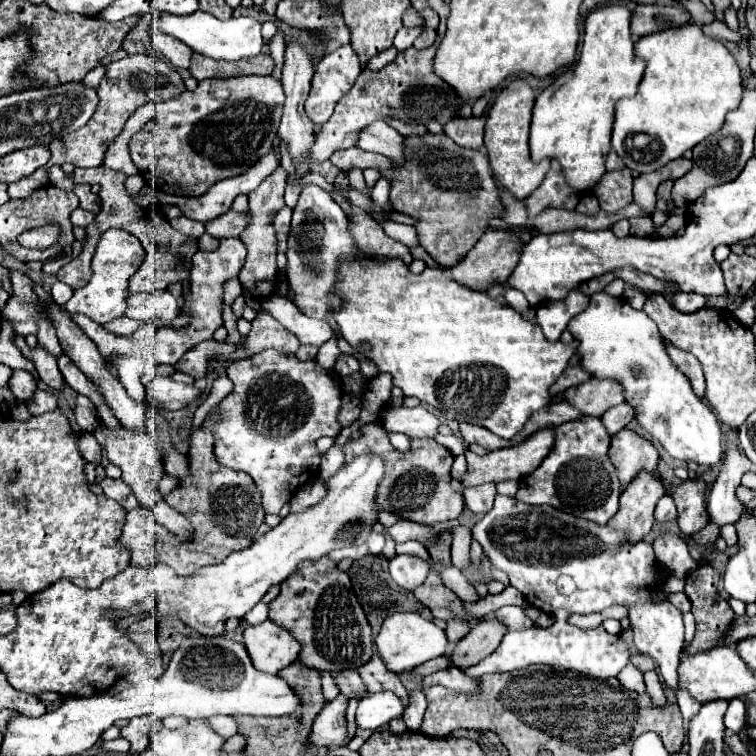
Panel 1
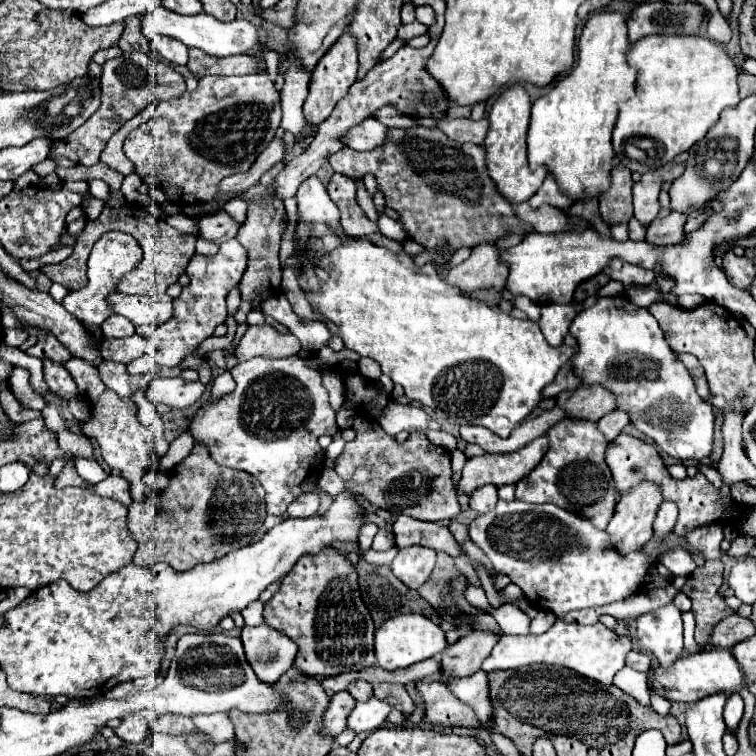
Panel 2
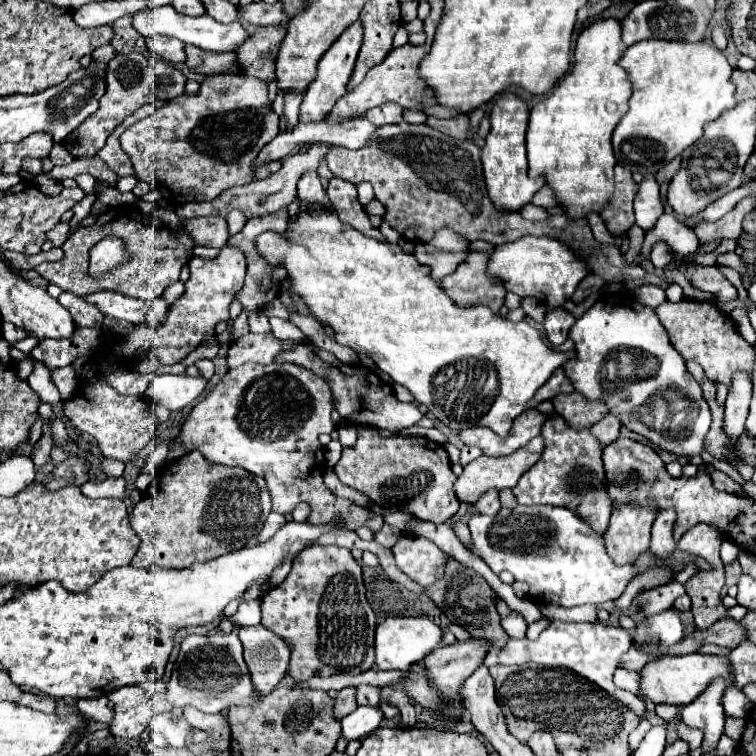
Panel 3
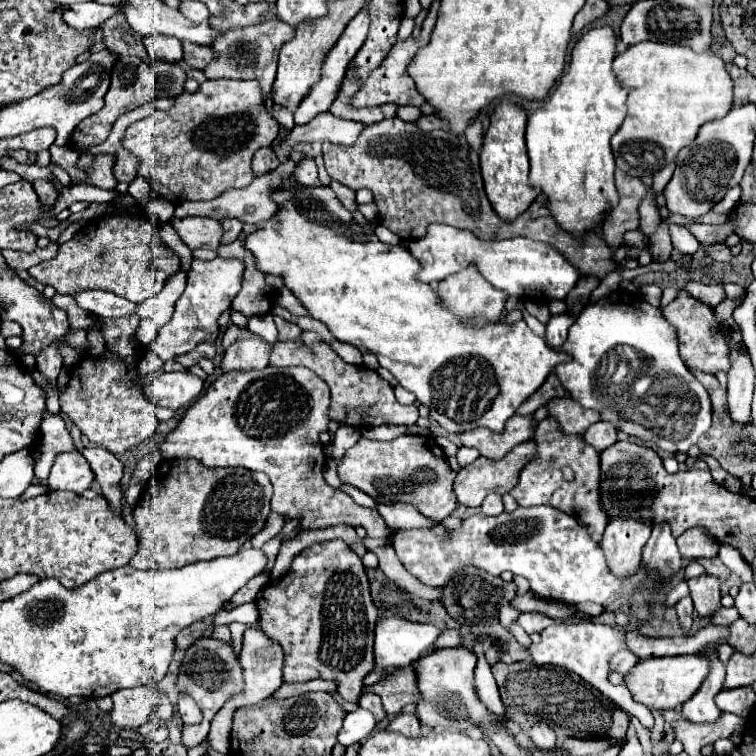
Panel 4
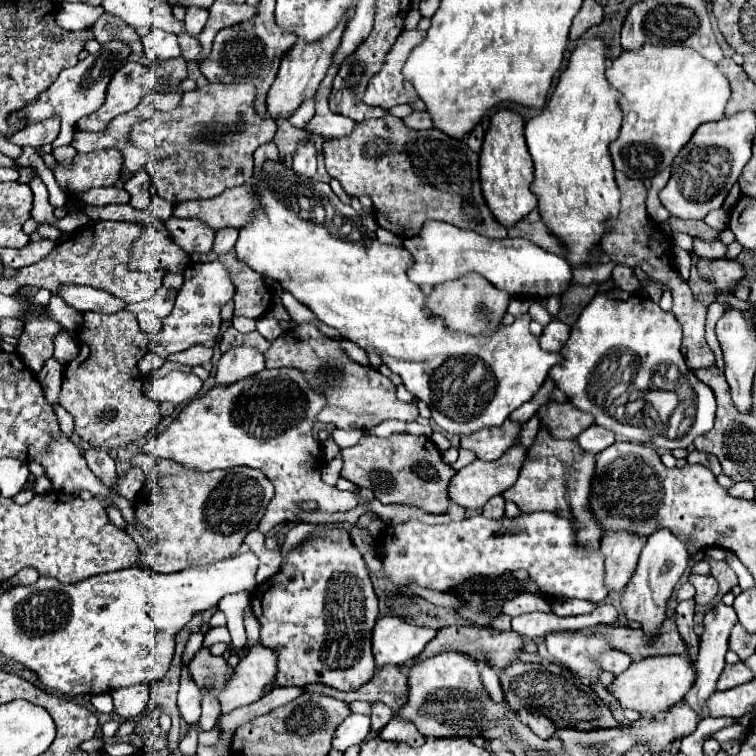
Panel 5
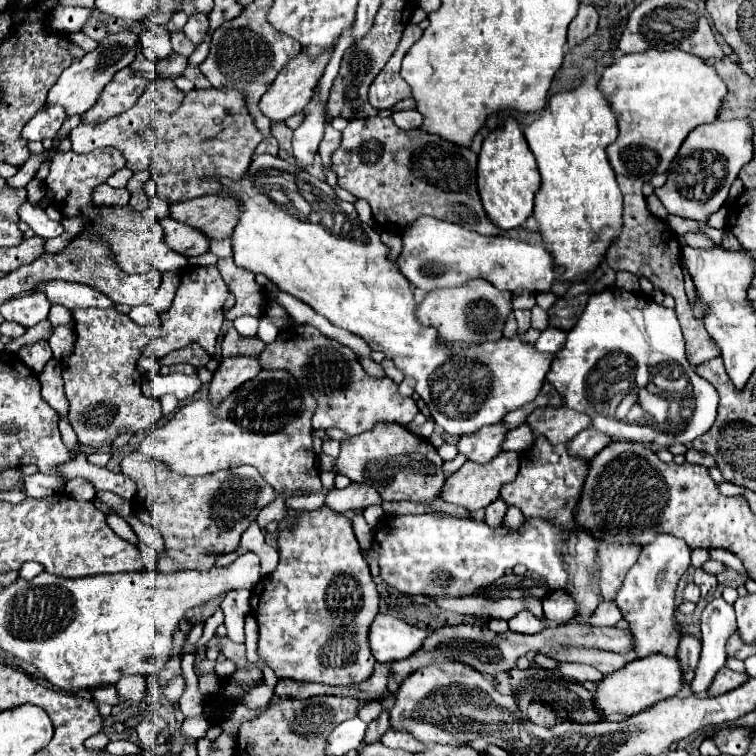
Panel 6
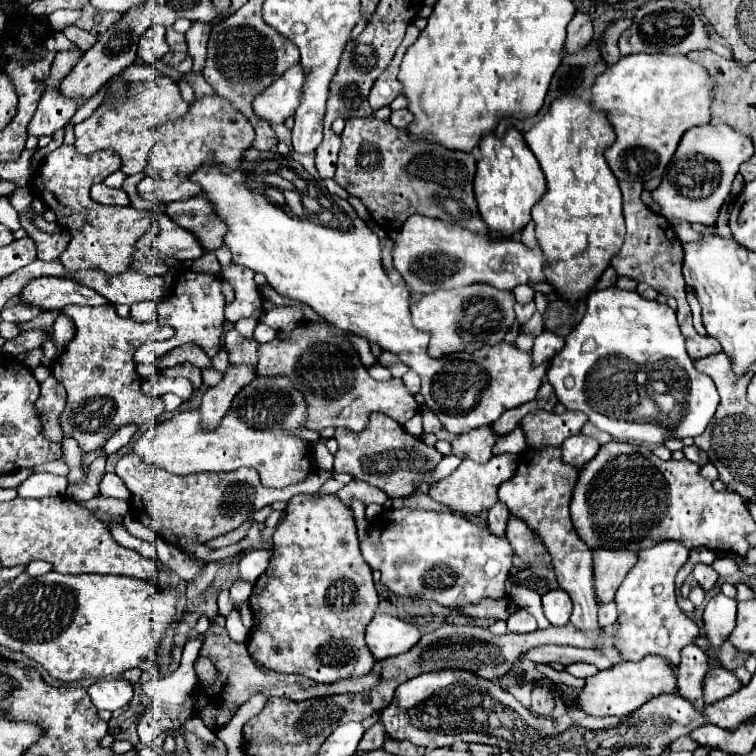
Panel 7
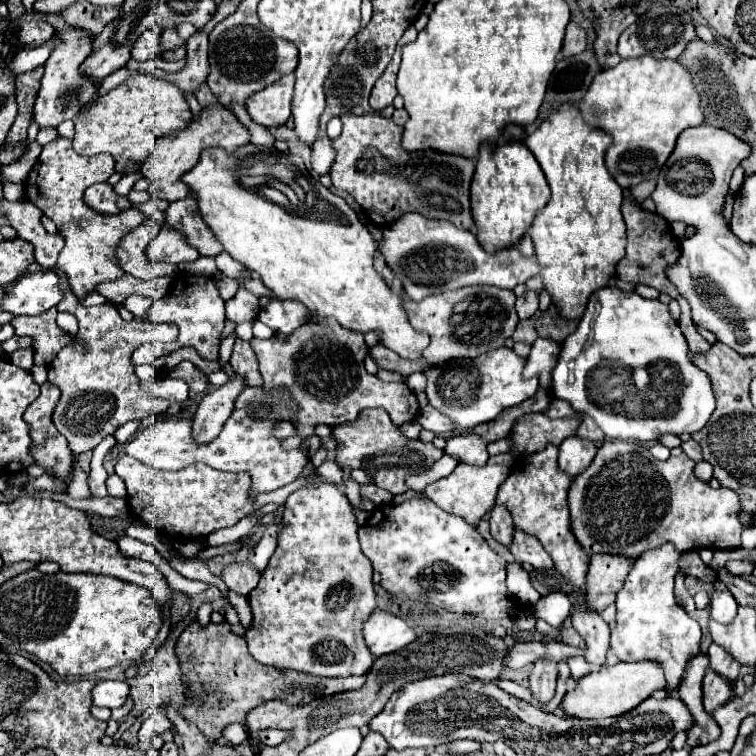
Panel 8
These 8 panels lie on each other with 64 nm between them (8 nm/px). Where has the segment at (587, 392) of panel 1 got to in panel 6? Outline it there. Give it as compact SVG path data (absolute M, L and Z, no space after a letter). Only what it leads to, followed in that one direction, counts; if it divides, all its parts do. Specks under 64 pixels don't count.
M536 408L528 418L526 424L532 428L534 438L544 436L550 444L566 444L578 432L590 426L590 416L584 412L576 412L572 408Z

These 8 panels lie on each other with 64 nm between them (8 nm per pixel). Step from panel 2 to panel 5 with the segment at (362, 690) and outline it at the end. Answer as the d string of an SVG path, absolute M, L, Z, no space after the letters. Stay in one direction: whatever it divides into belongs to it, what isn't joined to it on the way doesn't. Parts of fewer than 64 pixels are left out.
M376 702L372 708L372 734L380 732L390 722L390 718L392 718L392 710L386 704Z

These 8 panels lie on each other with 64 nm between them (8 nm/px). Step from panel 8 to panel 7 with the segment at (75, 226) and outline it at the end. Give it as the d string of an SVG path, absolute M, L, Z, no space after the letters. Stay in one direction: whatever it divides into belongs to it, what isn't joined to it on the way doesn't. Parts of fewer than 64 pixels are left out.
M58 146L44 156L44 162L32 178L30 190L40 198L54 214L56 222L70 232L70 244L62 252L60 262L68 272L78 270L102 270L118 275L132 272L134 244L154 224L150 210L136 210L132 206L104 206L90 200L90 186L104 182L106 176L120 168L120 158L110 150L100 150L90 156L82 156L74 146Z

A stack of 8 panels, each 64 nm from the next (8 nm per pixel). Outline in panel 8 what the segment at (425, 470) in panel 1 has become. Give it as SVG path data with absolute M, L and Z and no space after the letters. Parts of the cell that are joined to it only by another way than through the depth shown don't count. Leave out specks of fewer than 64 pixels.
M370 408L360 412L360 420L354 420L352 424L340 424L336 426L336 440L342 442L342 448L338 450L336 462L338 466L350 466L350 468L362 468L368 476L374 478L374 484L390 490L394 494L406 492L404 478L414 472L414 468L422 470L432 466L436 460L442 458L442 450L434 444L424 444L422 440L408 440L400 434L400 430L392 424L388 412L384 408Z

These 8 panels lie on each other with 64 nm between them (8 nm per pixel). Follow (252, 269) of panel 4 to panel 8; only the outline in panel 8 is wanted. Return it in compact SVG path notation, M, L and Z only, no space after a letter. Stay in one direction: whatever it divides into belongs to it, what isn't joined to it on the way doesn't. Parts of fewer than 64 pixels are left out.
M240 286L236 296L226 302L226 318L236 322L236 324L246 322L246 320L250 320L250 322L256 320L258 312L260 312L258 296L248 292L244 286Z

